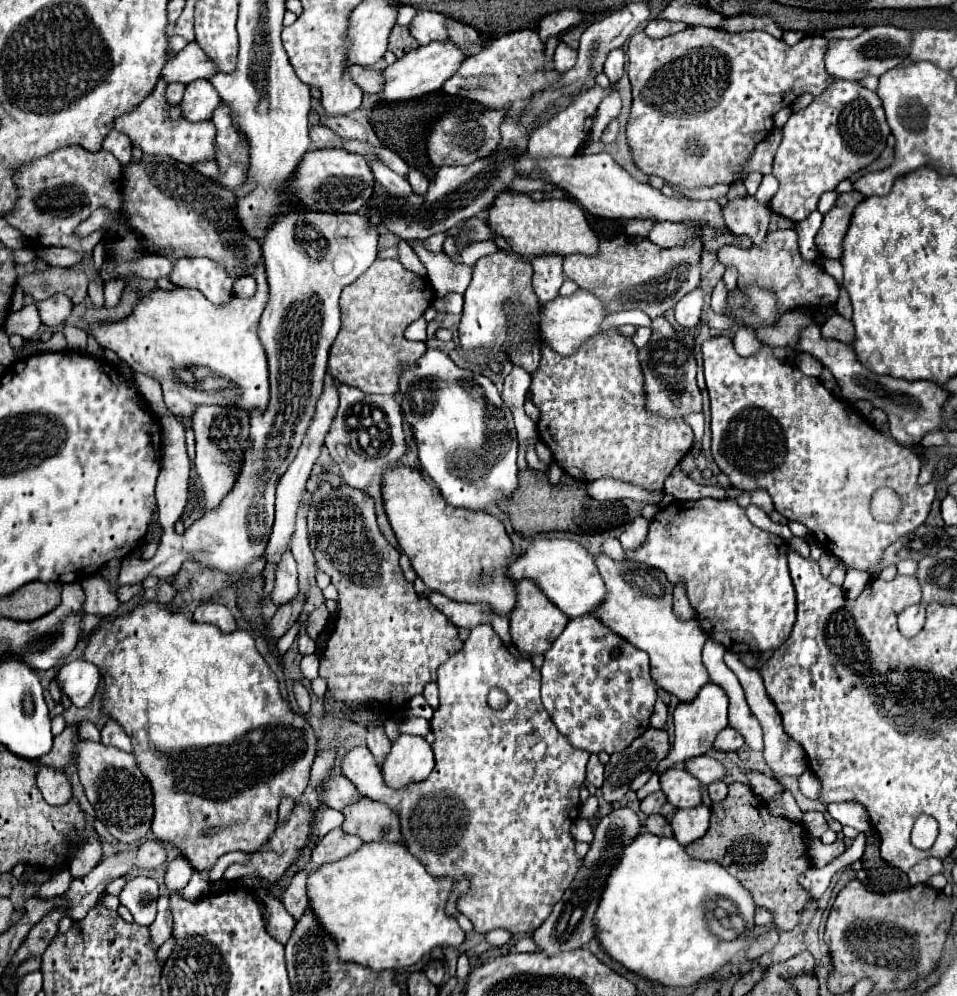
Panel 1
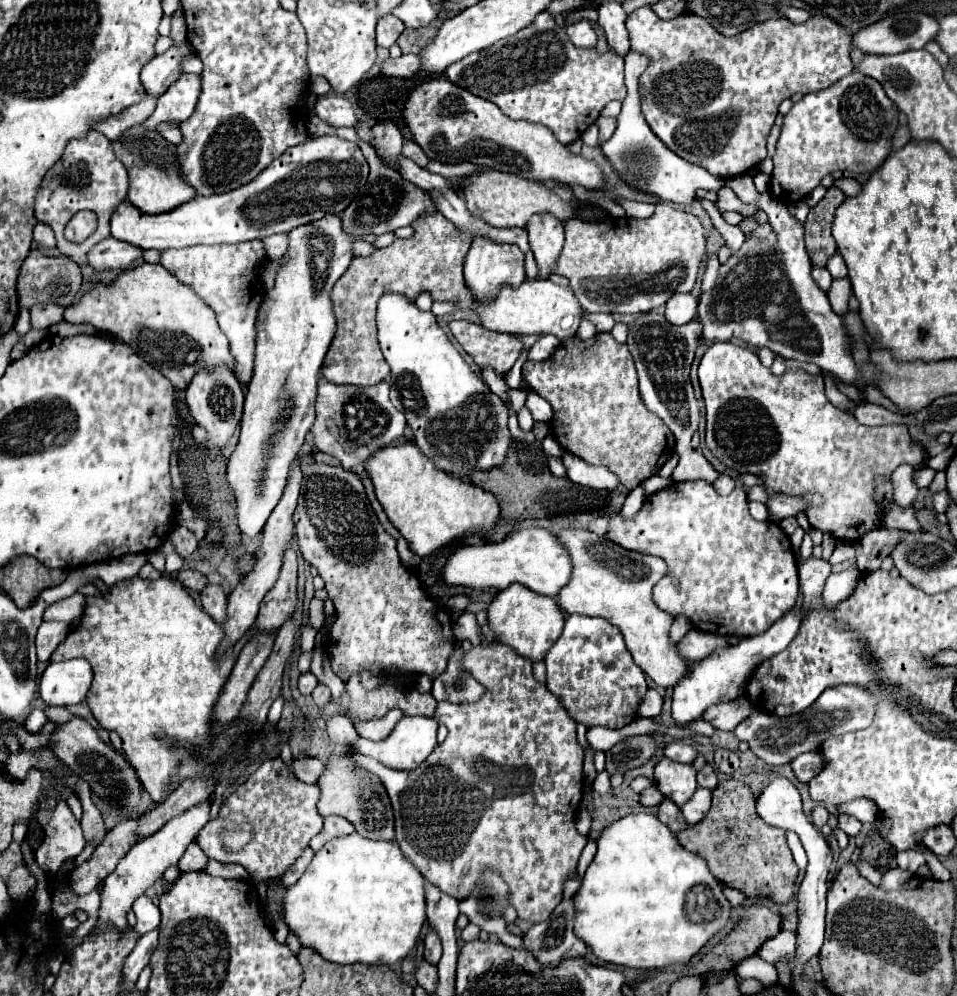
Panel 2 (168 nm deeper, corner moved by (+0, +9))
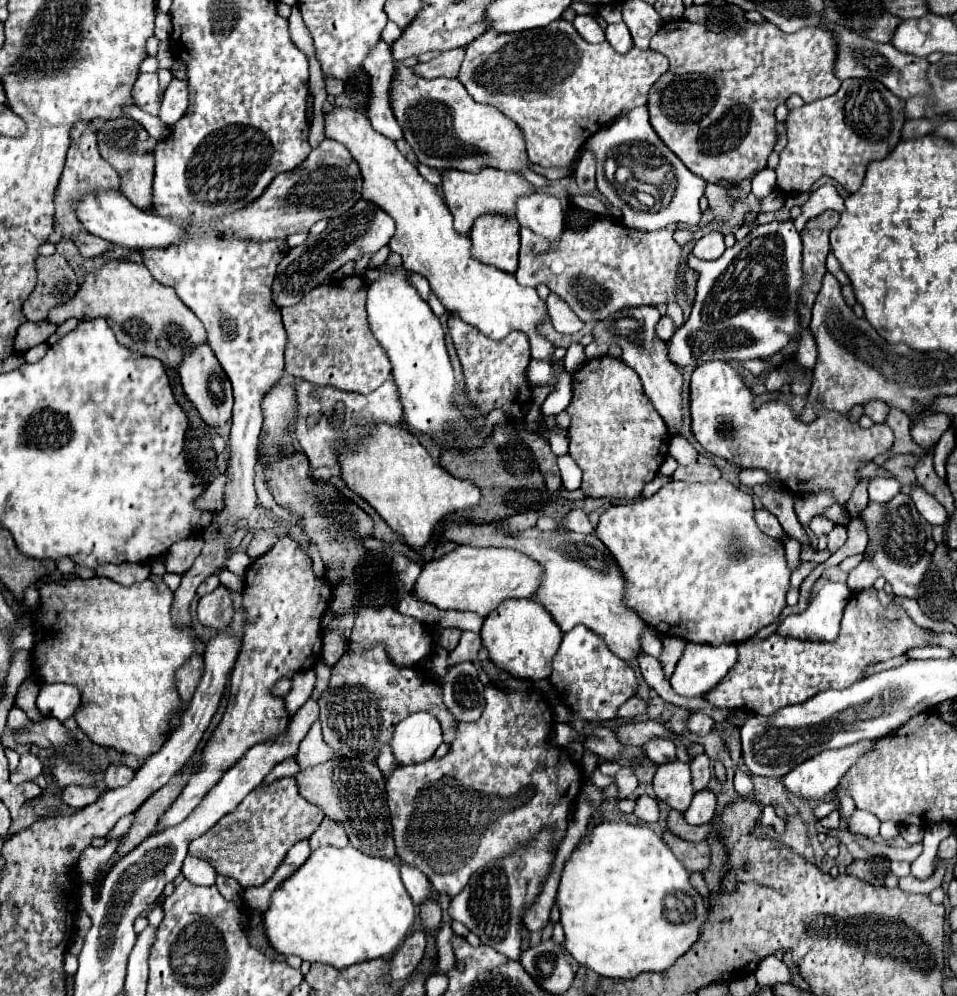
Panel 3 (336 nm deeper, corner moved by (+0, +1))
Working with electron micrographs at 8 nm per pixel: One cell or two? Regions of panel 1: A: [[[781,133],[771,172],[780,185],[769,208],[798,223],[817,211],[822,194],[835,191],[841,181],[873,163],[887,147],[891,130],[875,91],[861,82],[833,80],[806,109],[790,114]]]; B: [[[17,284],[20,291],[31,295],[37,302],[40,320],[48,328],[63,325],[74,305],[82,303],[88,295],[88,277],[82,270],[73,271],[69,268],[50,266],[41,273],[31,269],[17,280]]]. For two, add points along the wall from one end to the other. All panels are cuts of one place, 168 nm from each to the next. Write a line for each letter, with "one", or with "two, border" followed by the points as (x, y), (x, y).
A: one
B: two, border (37, 302), (52, 296), (56, 292), (62, 292), (75, 304)

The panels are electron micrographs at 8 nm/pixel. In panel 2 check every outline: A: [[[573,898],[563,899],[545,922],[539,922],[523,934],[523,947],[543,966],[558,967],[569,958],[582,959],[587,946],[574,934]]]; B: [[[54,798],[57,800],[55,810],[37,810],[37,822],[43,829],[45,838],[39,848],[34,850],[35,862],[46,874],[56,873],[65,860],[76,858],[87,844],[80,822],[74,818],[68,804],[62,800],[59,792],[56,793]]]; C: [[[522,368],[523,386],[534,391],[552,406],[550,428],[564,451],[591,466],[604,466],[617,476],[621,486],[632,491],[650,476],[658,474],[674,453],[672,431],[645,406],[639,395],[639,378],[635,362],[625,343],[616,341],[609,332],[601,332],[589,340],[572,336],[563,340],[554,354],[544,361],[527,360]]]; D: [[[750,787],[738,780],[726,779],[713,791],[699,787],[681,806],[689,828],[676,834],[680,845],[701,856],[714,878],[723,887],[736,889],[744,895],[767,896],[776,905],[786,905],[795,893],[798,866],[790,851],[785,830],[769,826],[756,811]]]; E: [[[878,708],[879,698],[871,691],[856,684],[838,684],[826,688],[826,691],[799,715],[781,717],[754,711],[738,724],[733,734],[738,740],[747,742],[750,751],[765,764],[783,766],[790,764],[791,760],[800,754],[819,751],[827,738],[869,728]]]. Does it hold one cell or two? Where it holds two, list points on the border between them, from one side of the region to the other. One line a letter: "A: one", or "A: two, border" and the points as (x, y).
A: one
B: one
C: one
D: two, border (712, 791), (709, 810), (700, 821), (689, 826)
E: one

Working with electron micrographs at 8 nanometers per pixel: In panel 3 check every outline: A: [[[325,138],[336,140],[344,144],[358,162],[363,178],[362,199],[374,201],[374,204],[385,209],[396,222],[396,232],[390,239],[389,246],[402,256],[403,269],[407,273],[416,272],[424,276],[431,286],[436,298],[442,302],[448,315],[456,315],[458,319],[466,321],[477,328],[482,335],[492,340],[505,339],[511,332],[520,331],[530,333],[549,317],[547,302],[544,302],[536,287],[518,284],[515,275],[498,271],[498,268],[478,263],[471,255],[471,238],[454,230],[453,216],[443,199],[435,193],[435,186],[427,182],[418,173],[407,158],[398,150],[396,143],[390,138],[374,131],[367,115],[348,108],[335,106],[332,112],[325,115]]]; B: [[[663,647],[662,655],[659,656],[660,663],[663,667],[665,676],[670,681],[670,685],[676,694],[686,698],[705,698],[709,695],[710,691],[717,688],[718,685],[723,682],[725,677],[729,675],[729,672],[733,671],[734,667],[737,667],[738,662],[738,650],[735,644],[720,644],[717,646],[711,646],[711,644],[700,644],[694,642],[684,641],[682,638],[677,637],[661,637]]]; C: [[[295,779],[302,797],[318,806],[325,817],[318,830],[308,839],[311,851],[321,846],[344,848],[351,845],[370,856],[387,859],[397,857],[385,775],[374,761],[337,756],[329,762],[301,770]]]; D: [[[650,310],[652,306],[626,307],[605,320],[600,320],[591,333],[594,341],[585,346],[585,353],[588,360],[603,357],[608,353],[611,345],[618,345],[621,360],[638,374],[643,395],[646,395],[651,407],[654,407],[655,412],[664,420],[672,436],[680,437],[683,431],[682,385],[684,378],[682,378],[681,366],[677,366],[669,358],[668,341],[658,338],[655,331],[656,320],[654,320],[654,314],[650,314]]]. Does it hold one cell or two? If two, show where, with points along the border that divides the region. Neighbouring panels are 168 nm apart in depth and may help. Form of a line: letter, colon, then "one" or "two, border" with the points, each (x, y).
A: one
B: two, border (687, 642), (677, 660), (669, 678)
C: two, border (325, 817), (329, 817), (341, 826), (347, 835), (349, 844)
D: one

